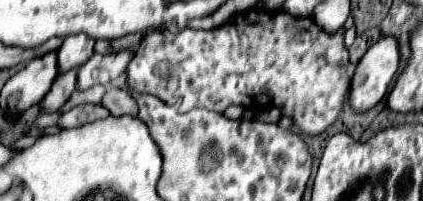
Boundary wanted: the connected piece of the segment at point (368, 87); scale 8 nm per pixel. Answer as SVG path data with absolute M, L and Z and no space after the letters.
M380 38L358 62L348 94L350 106L356 112L368 112L386 94L398 66L398 46L394 38Z

